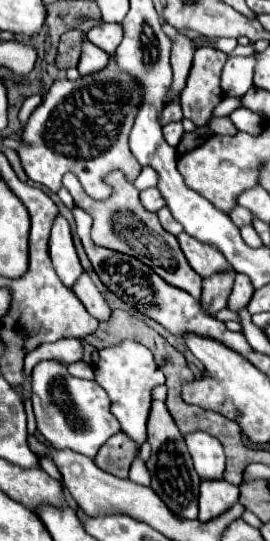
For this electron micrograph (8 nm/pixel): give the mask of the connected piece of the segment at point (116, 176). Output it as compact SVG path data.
M112 171L112 175L108 175L104 181L112 187L112 195L108 199L96 201L84 193L84 189L80 187L80 181L72 173L64 175L64 187L74 197L74 203L78 207L82 207L84 211L88 211L94 219L92 241L100 247L120 251L120 253L126 253L126 255L132 255L132 257L144 261L144 265L152 267L156 271L156 275L164 277L166 283L180 287L180 289L188 291L192 297L200 300L202 277L196 275L196 271L192 271L192 267L188 267L188 261L184 259L184 253L180 251L176 237L170 235L166 229L162 229L158 215L144 209L144 205L138 199L140 191L124 177L122 171Z

